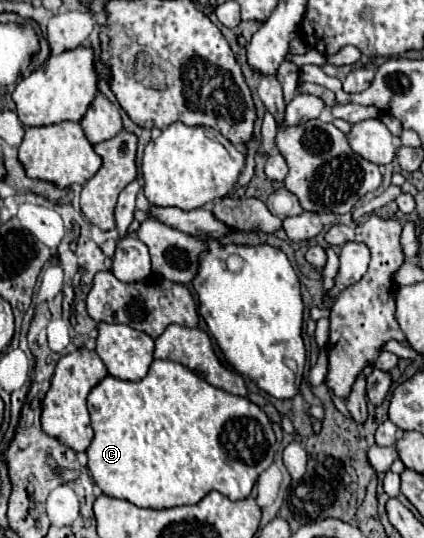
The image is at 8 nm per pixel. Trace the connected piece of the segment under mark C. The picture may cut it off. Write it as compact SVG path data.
M154 361L148 375L136 383L110 375L104 377L88 395L88 411L94 429L94 439L86 449L90 475L106 495L138 507L194 505L210 491L218 491L232 501L246 499L260 473L274 463L280 447L270 419L256 403L210 385L204 377L176 361Z

